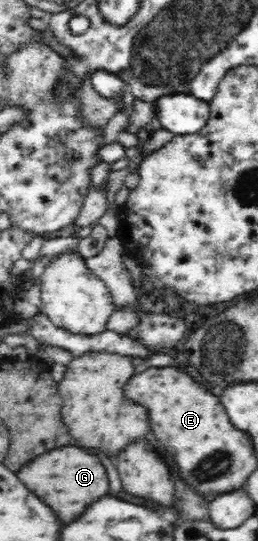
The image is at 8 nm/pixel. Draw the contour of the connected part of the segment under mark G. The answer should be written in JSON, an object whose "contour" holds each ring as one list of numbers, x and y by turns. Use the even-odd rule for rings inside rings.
{"contour":[[63,446,57,450,51,450,39,458,35,458,31,464,23,466,17,476,21,482,37,494,47,506,55,510,59,520,73,520,89,500,97,500,97,496,105,496,109,482,107,482,107,472,101,460,93,456,91,452,85,452,85,448,75,448,75,446]]}

